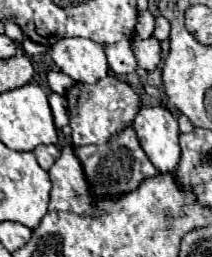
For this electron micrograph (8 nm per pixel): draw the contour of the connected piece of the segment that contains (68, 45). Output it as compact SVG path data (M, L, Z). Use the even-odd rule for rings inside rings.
M60 38L48 52L56 66L76 82L94 84L108 74L106 52L90 38Z

